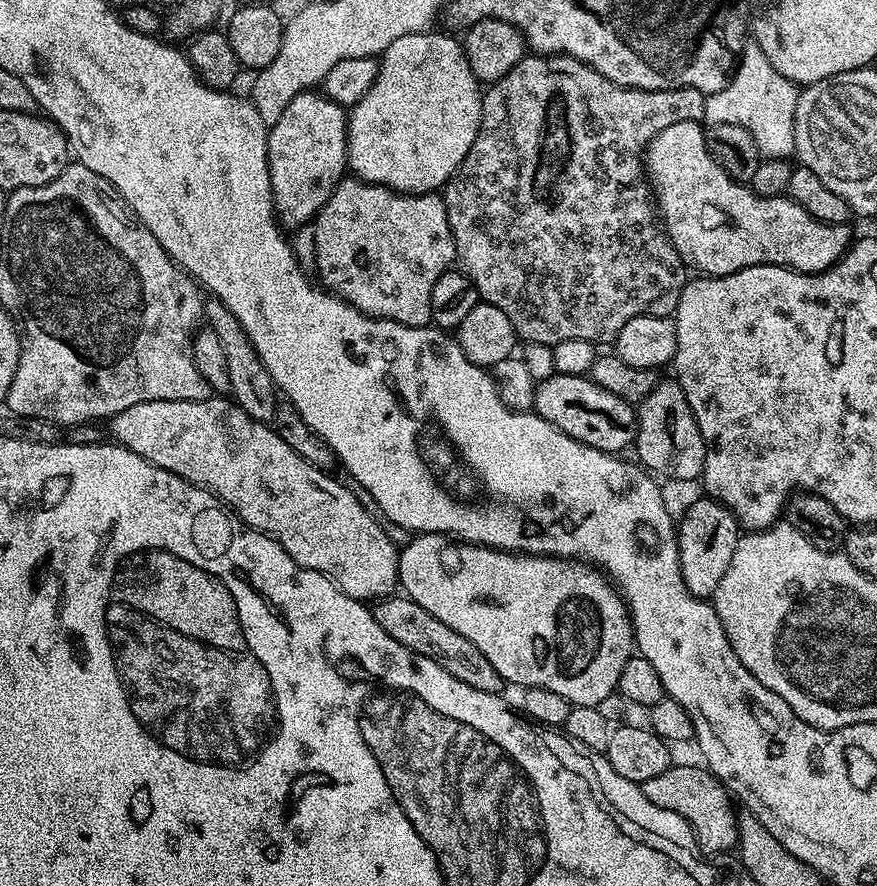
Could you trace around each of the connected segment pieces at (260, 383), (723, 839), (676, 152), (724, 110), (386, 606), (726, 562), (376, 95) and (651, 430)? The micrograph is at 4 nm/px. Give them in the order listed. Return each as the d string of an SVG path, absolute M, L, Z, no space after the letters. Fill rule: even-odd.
M215 298L205 303L204 316L210 327L218 334L218 342L222 342L222 350L226 354L226 366L230 369L230 382L232 383L231 399L246 414L250 414L250 418L261 422L275 421L278 389L270 378L266 366L258 358L256 351L252 349L248 335L242 330L238 318L234 318L234 314L230 314L228 307Z
M680 762L673 763L671 768L662 770L662 774L658 774L655 778L646 778L640 789L642 794L646 794L646 798L650 798L650 802L654 802L654 806L662 806L662 810L674 810L674 814L678 814L678 818L682 818L684 823L690 826L700 851L709 858L716 858L721 855L719 852L728 852L731 848L733 851L738 844L736 820L734 815L732 816L734 800L718 777L712 775L707 767L699 767L695 768L692 764L680 764Z
M694 120L690 122L674 122L674 126L666 126L666 130L662 130L662 134L655 136L648 144L646 149L646 175L654 193L658 219L664 232L668 235L668 241L672 243L674 250L684 259L685 265L689 269L697 268L695 270L697 273L706 276L734 274L738 270L758 266L759 264L779 264L781 268L794 268L797 272L825 272L828 267L843 257L854 240L854 235L852 236L851 227L848 224L827 224L810 214L806 214L806 210L802 210L802 206L795 204L787 195L759 196L757 192L752 191L747 183L737 182L734 178L730 178L730 174L726 174L726 170L722 170L720 163L708 153L708 147L704 141L704 128Z
M755 42L743 45L738 63L722 90L711 93L704 102L704 120L708 124L734 122L750 130L754 142L758 142L761 157L782 160L791 157L796 151L794 142L794 114L796 113L797 85L791 84L762 54Z
M393 594L375 601L372 617L378 622L378 626L382 626L382 630L386 630L386 634L390 634L390 638L394 638L394 642L406 646L411 652L417 652L438 662L451 676L466 682L466 686L474 686L474 690L497 694L503 693L503 688L506 688L506 682L500 677L498 670L490 666L486 654L482 654L482 650L478 650L474 642L450 630L446 622L438 622L438 618L430 614L430 610L422 610L418 602L409 600L407 596Z
M711 498L703 499L694 501L685 510L684 517L679 517L676 541L686 590L701 598L711 598L714 590L718 590L718 582L722 582L722 574L726 574L726 566L730 566L730 558L734 558L742 529L736 515L726 505Z
M429 30L426 32L411 32L402 38L398 38L398 42L390 42L390 46L379 57L378 63L380 69L374 78L374 86L370 86L370 90L366 90L366 94L362 94L362 98L356 104L351 105L350 111L347 113L348 118L348 163L353 177L362 179L367 184L381 184L384 188L393 188L395 192L406 192L409 194L432 194L437 190L443 189L448 180L458 170L458 166L462 162L462 158L466 158L466 154L470 150L470 146L474 146L474 138L480 129L480 115L482 114L482 85L476 76L470 70L470 62L464 53L463 43L459 39L456 40L452 36L443 36L437 30Z
M672 378L661 379L638 406L636 423L634 449L640 455L639 463L649 473L669 476L672 480L699 481L703 477L706 446L680 383Z

